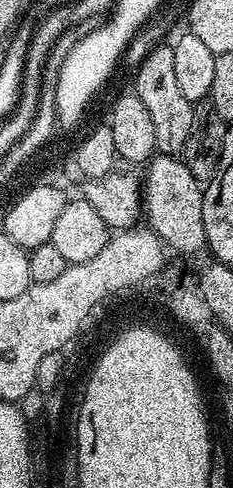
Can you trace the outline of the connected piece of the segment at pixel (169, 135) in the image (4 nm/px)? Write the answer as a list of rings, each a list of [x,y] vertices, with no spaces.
[[[169,44],[156,45],[147,55],[147,59],[143,59],[143,63],[135,70],[132,77],[134,85],[132,88],[137,97],[143,99],[147,112],[151,114],[151,123],[155,126],[157,153],[161,155],[180,154],[187,143],[187,135],[191,135],[194,102],[186,99],[183,90],[179,88]]]

